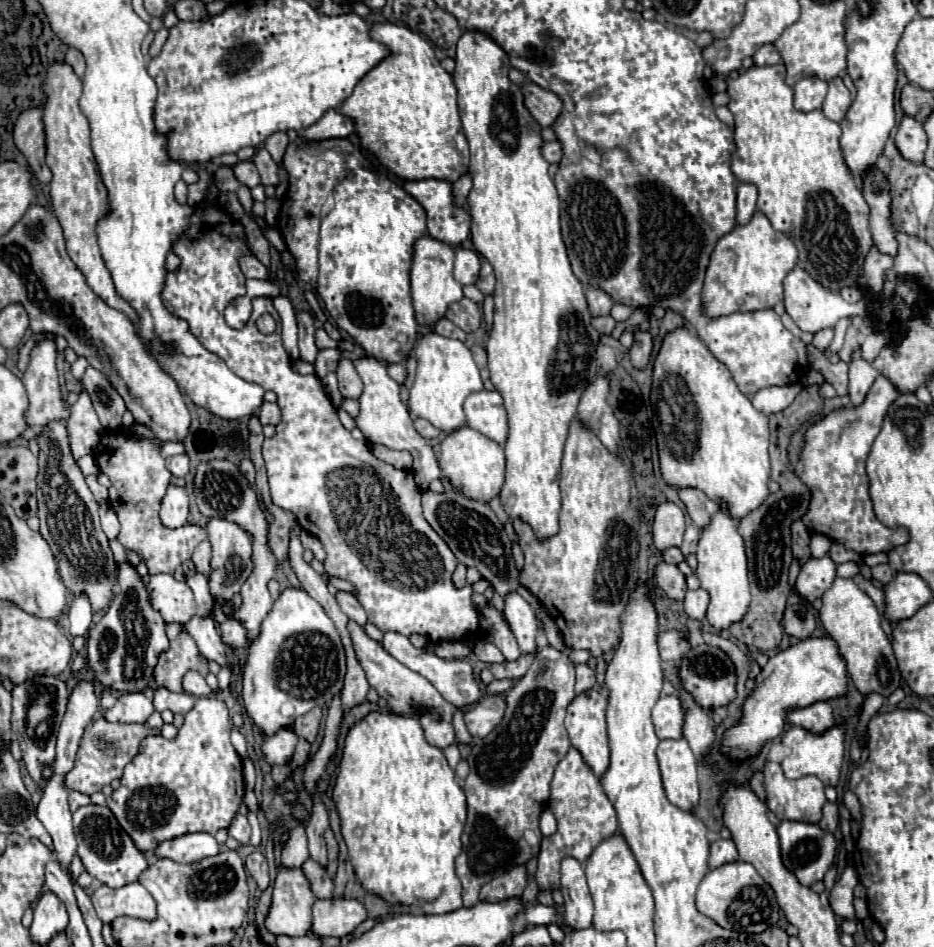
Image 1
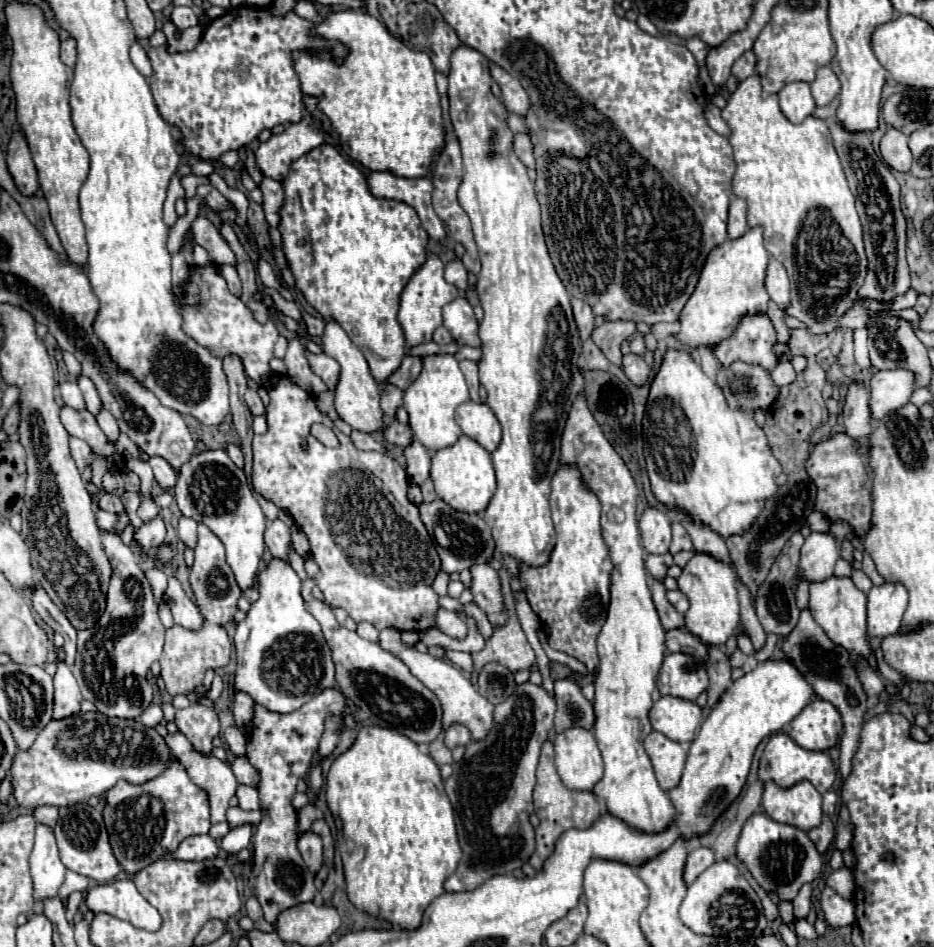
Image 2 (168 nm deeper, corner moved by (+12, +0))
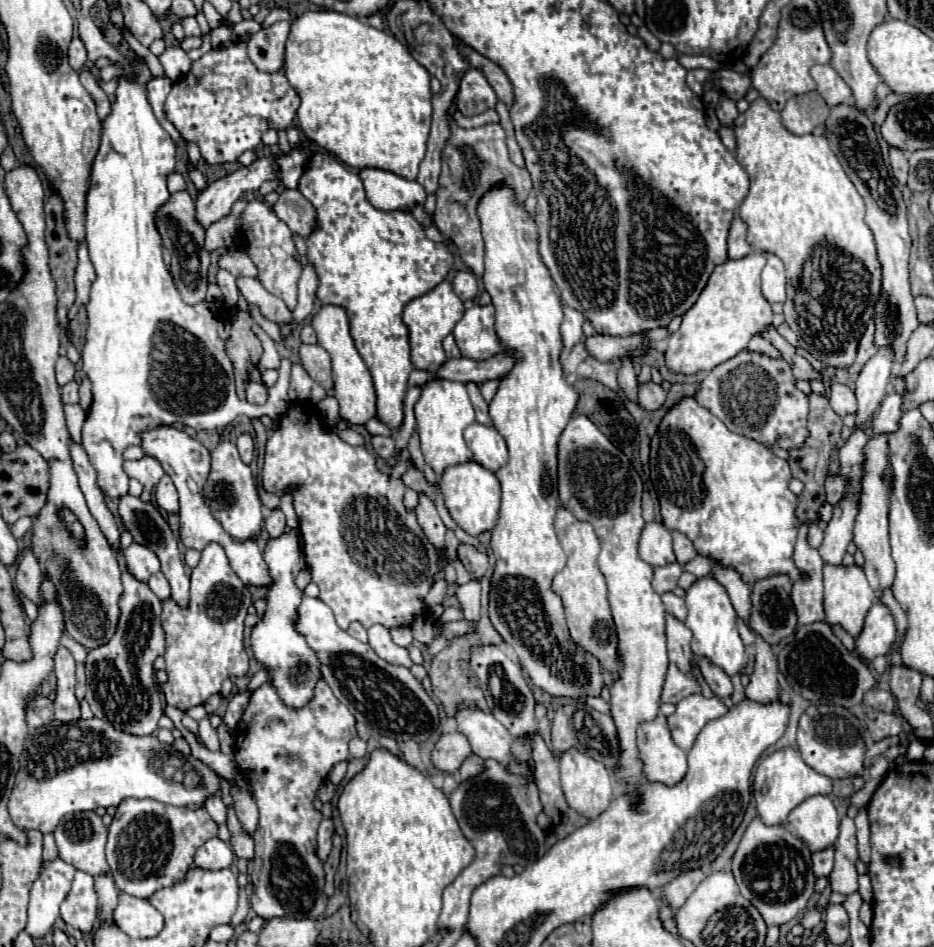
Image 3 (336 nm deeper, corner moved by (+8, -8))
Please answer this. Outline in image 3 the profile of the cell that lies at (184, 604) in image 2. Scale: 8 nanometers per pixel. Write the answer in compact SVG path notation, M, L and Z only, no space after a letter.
M123 495L119 501L119 517L123 527L133 535L133 539L141 545L147 545L149 549L153 549L161 561L161 571L167 577L169 585L171 585L171 599L179 605L179 607L189 607L189 577L185 575L185 567L177 549L177 541L167 525L167 521L161 517L161 513L157 511L157 507L153 507L151 503L143 503L139 497L131 497L131 495Z

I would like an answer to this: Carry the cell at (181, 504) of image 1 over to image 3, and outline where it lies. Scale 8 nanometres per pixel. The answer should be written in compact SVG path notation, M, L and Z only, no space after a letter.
M133 543L131 547L127 547L123 551L123 555L125 555L129 571L141 581L147 581L153 573L157 573L161 569L161 563L159 563L157 555L141 543Z

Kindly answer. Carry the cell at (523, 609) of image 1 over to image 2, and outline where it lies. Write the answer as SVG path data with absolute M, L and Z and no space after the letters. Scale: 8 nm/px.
M489 563L473 565L471 567L471 593L473 601L477 607L481 607L489 621L497 627L505 623L505 613L503 613L503 599L501 599L501 587L499 587L499 577L495 569Z

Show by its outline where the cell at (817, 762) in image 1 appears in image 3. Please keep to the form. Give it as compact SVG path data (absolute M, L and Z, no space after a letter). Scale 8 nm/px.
M785 747L781 751L775 751L767 755L765 759L759 761L755 769L755 779L753 779L753 795L757 801L757 811L763 823L769 825L781 825L789 811L797 807L801 801L805 801L811 795L831 795L833 791L833 781L827 775L821 775L813 771L805 761L801 759L797 749Z

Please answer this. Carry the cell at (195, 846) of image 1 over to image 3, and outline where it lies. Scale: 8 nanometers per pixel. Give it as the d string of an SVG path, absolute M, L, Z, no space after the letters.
M213 837L207 843L203 843L195 853L195 865L201 869L225 869L231 863L233 863L233 849L219 837Z

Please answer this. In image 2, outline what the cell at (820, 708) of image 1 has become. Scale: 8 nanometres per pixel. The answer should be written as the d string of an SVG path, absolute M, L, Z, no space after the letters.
M813 699L793 721L789 737L807 751L829 751L843 735L841 713L829 701Z

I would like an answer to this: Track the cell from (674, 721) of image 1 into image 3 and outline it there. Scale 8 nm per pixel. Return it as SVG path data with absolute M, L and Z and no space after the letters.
M701 693L689 695L677 703L673 715L667 717L671 737L677 747L689 751L699 735L699 731L713 719L727 713L727 707L717 699L705 699Z

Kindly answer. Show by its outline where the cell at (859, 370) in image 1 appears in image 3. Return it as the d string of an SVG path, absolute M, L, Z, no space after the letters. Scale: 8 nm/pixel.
M871 435L863 453L865 453L865 461L863 461L863 477L861 477L859 511L857 511L855 527L853 527L853 543L865 555L863 571L867 575L867 581L873 587L875 595L879 595L885 587L891 587L893 575L895 575L893 559L891 559L891 547L889 547L889 531L887 531L887 511L889 511L887 435Z

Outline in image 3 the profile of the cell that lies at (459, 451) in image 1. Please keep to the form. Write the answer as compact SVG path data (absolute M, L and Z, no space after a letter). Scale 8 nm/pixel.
M477 461L459 463L447 467L439 477L439 489L445 499L445 507L449 509L455 523L469 535L479 535L483 531L491 531L497 523L499 501L501 501L501 485L493 471L485 469Z

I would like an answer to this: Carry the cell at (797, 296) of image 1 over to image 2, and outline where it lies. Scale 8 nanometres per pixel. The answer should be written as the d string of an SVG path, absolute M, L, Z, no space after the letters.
M771 257L769 265L767 265L767 275L765 275L765 289L769 293L769 297L781 307L785 309L789 305L789 277L785 267Z

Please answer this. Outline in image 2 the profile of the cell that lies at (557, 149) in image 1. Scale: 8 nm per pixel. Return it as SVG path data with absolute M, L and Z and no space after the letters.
M517 133L513 137L513 151L515 155L523 161L523 165L527 169L533 169L535 167L535 159L533 159L533 145L531 145L531 139L527 133Z

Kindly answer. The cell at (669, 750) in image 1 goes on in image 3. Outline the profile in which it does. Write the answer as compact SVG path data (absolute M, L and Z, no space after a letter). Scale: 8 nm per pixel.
M659 715L655 721L641 723L637 735L645 737L639 751L647 779L651 783L677 785L687 773L687 753L673 743L665 717Z

